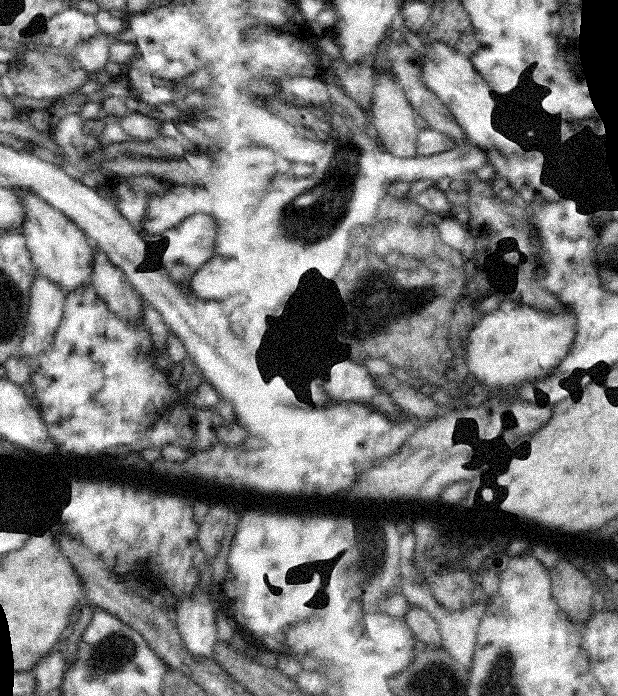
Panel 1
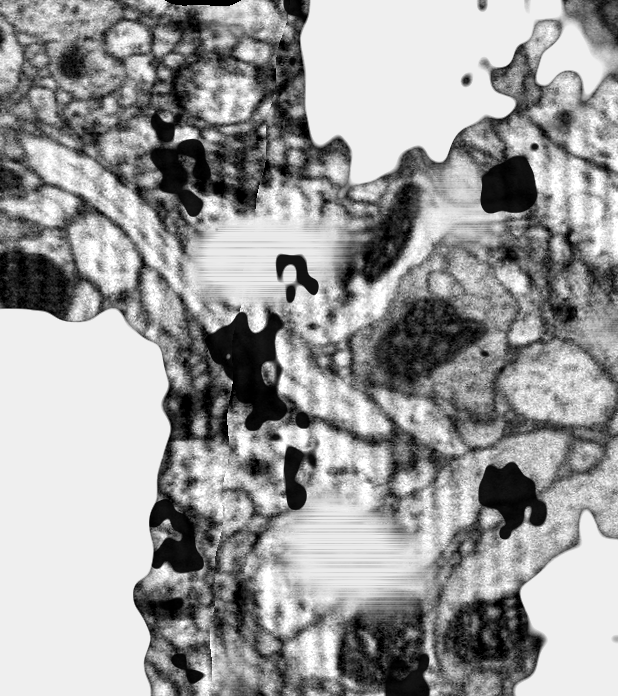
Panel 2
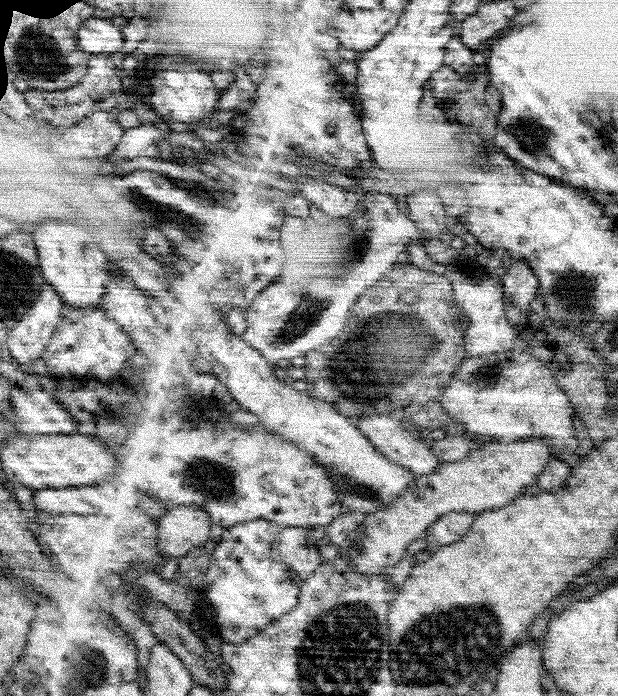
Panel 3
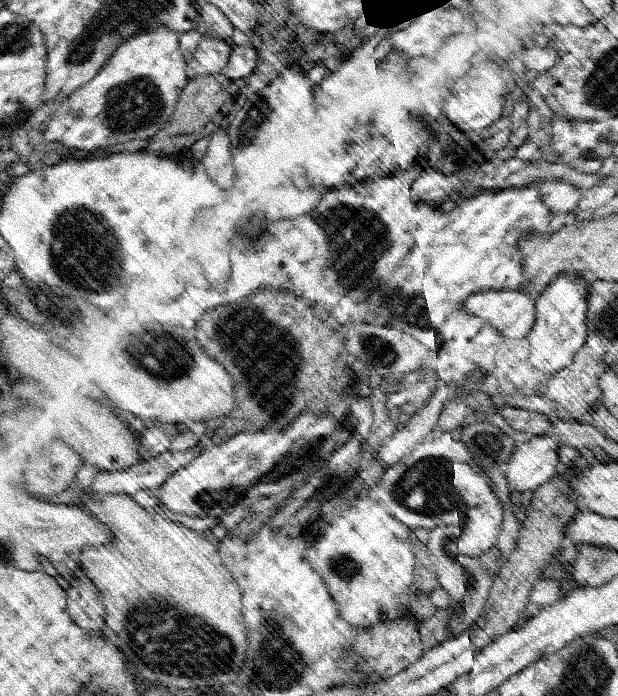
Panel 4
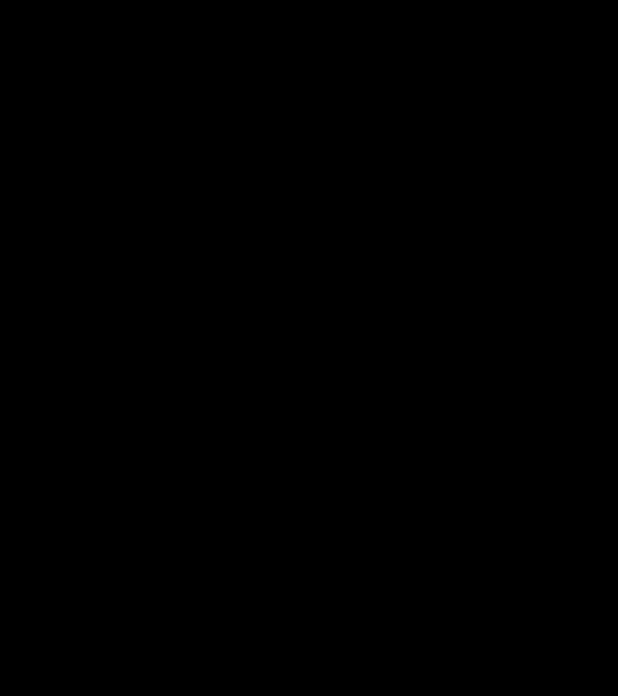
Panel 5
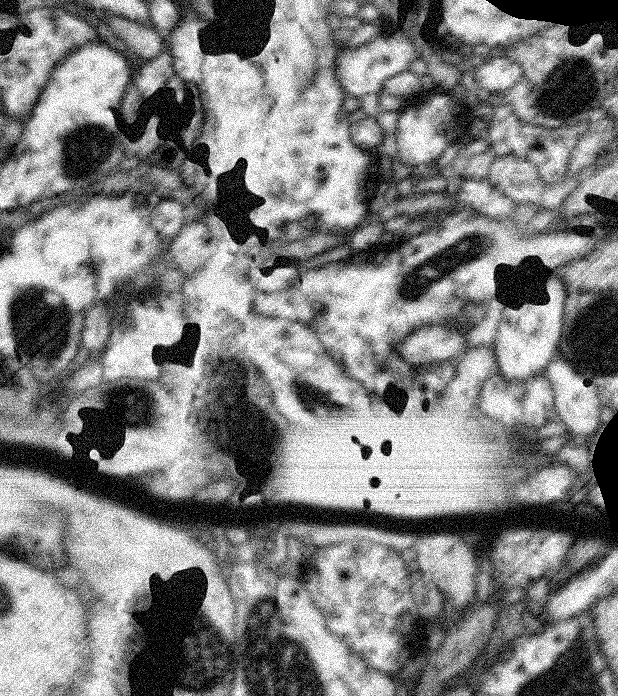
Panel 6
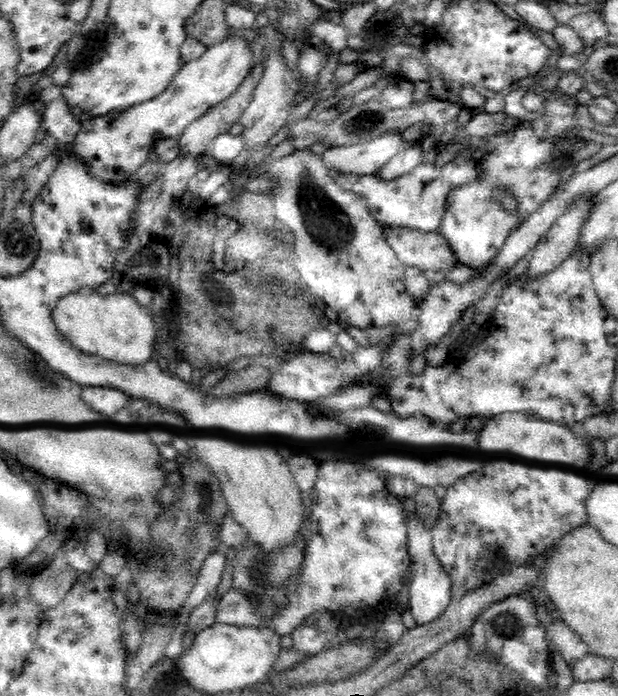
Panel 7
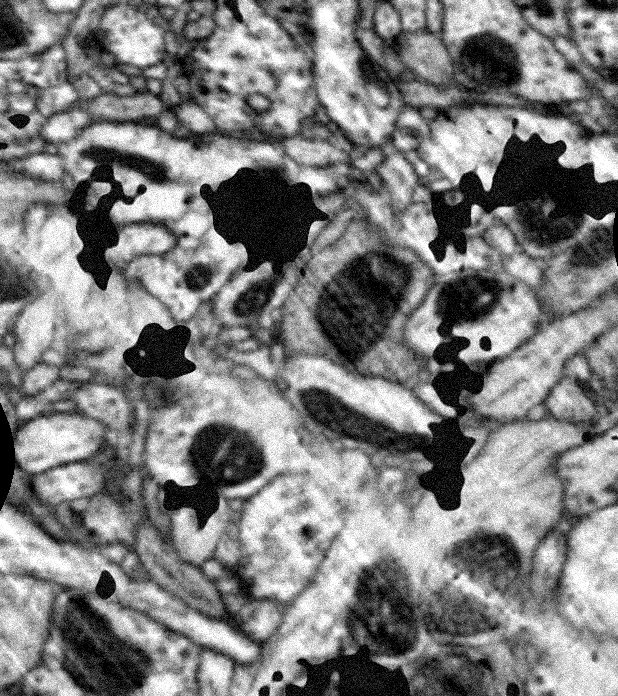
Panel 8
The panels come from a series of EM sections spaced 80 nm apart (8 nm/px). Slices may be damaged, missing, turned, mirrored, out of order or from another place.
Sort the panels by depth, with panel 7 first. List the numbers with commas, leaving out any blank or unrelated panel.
7, 1, 2, 3, 6, 8, 4

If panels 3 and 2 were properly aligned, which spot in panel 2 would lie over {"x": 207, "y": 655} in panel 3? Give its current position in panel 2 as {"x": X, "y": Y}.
{"x": 248, "y": 645}

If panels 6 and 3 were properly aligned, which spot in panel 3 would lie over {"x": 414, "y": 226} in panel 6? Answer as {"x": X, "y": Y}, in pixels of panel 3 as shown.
{"x": 192, "y": 177}

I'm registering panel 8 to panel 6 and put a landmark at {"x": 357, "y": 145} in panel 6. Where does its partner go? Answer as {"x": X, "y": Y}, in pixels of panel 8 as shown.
{"x": 203, "y": 40}

